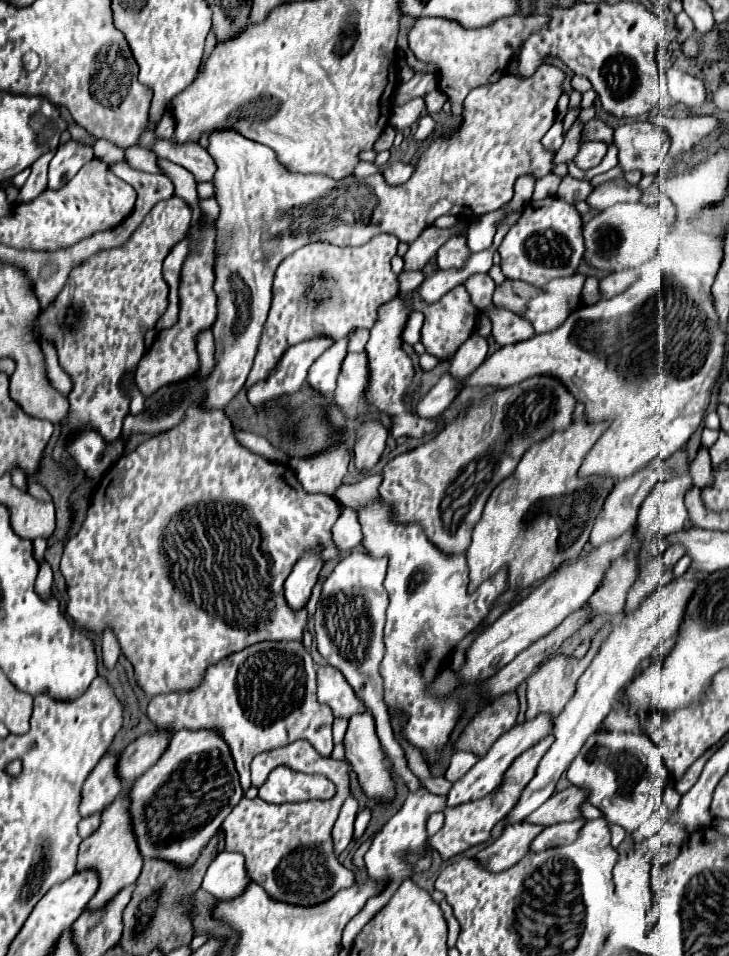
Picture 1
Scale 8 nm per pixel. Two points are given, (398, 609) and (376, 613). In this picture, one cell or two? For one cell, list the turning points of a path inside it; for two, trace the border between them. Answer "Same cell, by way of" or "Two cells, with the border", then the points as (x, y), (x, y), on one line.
Two cells, with the border (386, 556), (389, 559), (389, 563), (384, 587), (389, 595), (389, 605), (386, 611), (385, 627), (383, 630), (386, 652), (381, 662), (381, 668)

